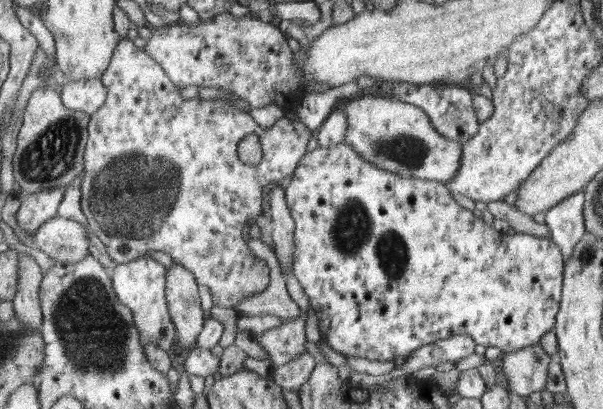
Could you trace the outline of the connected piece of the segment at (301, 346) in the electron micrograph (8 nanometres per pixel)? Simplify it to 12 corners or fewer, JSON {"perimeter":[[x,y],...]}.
{"perimeter":[[307,310],[269,329],[260,344],[272,369],[307,353]]}

